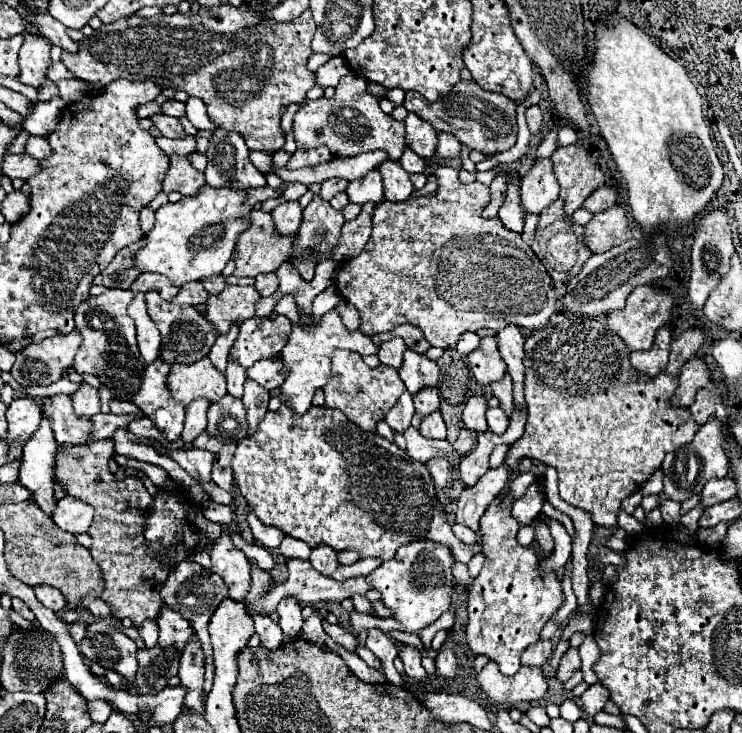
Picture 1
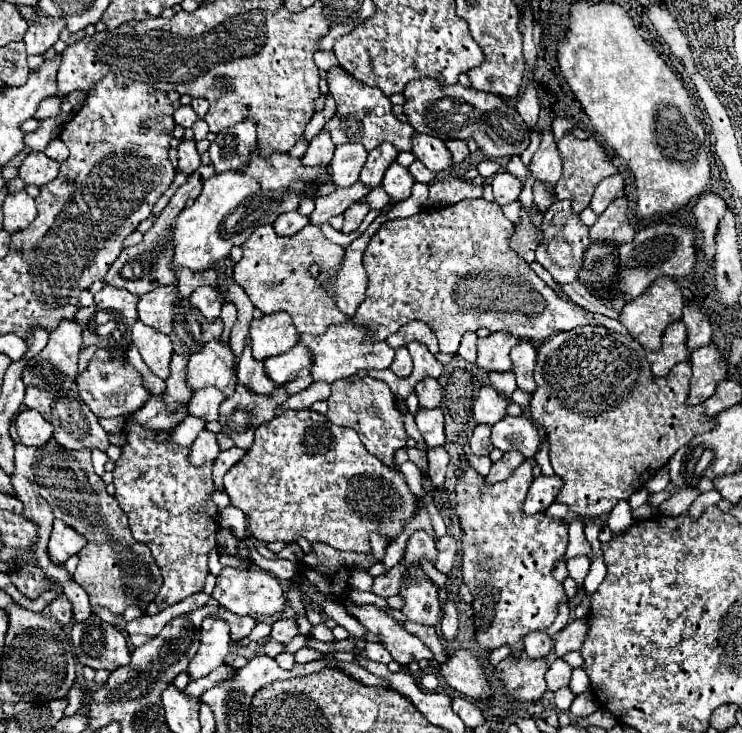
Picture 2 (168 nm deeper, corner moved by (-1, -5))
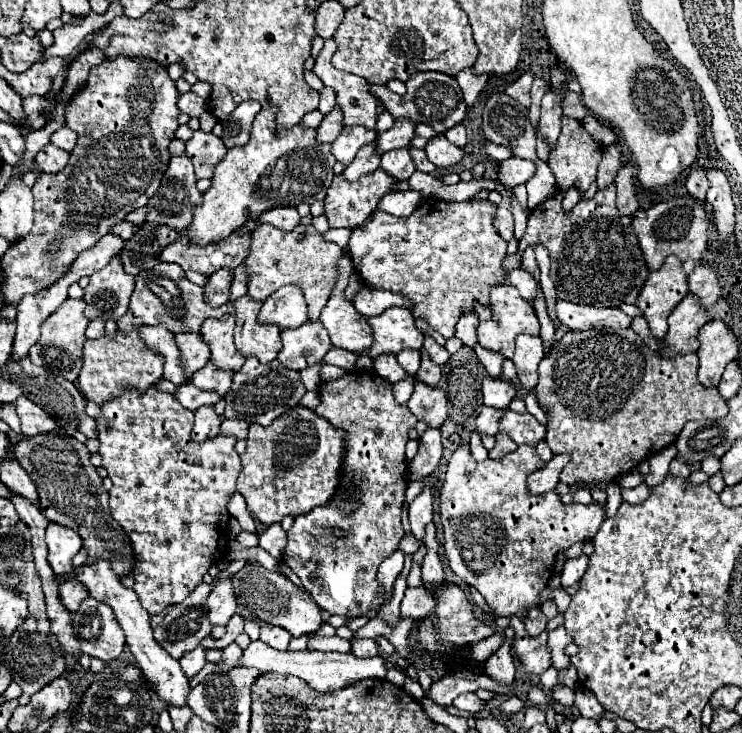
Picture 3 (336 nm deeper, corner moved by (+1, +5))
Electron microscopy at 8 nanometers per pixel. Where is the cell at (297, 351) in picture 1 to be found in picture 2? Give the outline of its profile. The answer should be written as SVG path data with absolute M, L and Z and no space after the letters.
M345 322L343 326L329 326L325 334L321 336L309 336L303 334L299 336L299 344L303 344L309 354L313 356L313 366L311 366L311 376L315 382L327 382L333 384L339 378L347 378L351 374L357 374L359 370L369 370L369 368L389 368L393 362L393 348L389 348L385 342L377 344L363 344L363 330L359 326L353 326L351 322Z

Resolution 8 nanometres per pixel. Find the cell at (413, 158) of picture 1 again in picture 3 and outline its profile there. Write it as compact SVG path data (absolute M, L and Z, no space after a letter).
M409 148L409 152L411 152L411 158L413 158L413 162L415 162L417 170L427 172L427 174L431 174L431 172L435 170L435 164L433 164L433 162L429 162L429 158L427 158L425 150L421 150L421 148Z

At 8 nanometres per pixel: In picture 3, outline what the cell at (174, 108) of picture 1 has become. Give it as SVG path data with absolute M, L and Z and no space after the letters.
M193 92L181 94L179 96L179 110L185 112L185 114L189 114L189 116L201 116L203 112L207 112L207 100L199 98Z

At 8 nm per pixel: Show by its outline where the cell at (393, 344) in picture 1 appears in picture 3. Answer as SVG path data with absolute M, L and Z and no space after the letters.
M401 350L399 354L397 354L397 360L399 360L399 364L401 364L401 368L405 370L405 372L409 372L411 376L415 376L417 374L417 370L419 370L419 362L421 362L421 354L417 352L417 350Z

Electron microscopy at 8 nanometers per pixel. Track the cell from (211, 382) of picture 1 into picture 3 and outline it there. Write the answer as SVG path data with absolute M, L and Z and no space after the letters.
M225 314L221 318L207 318L201 324L201 334L211 346L211 362L221 370L237 372L243 366L245 356L241 356L241 352L235 350L233 328L235 316Z

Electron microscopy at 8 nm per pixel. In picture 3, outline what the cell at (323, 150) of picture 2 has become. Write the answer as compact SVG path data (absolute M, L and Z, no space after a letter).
M333 108L325 118L323 118L323 122L321 122L321 126L317 128L317 140L319 142L335 142L335 138L341 134L341 130L343 130L343 124L341 124L341 120L343 120L343 112L341 112L341 108Z

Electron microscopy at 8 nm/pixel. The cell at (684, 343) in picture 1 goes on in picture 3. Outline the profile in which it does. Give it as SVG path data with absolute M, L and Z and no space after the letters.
M699 262L695 266L695 270L689 274L689 292L699 296L701 304L705 308L713 306L717 302L717 298L719 298L719 292L721 292L717 272L709 264Z

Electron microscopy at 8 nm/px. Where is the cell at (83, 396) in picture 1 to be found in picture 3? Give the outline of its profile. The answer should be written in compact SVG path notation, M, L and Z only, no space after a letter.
M135 318L135 324L129 334L123 334L121 330L115 332L113 338L101 336L95 340L87 340L83 348L83 368L79 374L79 390L83 396L95 404L103 404L107 400L113 400L123 394L123 390L137 388L141 394L153 386L161 374L163 374L163 356L159 352L153 352L137 334L137 328L141 326L141 320Z

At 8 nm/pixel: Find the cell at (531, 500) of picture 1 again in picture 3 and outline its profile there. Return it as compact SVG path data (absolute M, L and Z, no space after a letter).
M559 454L559 456L553 456L551 462L547 462L545 468L533 472L529 478L527 478L527 486L533 494L543 494L543 492L549 492L549 490L555 490L557 482L559 482L559 474L563 470L563 466L569 462L569 454Z

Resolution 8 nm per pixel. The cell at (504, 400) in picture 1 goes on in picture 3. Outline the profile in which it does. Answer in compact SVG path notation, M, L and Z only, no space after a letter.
M477 344L473 350L475 350L477 358L481 360L481 364L485 366L485 370L489 372L489 376L499 378L499 376L501 376L503 356L501 356L501 354L497 354L497 352L493 352L493 350L485 350L485 348L481 348L481 344Z

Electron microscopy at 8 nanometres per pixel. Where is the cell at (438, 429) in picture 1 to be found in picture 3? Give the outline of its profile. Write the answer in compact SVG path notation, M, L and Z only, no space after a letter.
M415 382L415 392L407 402L409 410L417 416L417 420L427 422L431 428L441 428L447 418L447 396L437 386L427 386L423 382Z

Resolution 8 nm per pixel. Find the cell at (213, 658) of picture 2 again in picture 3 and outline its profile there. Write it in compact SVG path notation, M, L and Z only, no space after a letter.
M231 576L215 586L215 590L207 598L207 606L209 606L209 620L213 626L225 626L229 622L229 618L235 614L237 608Z

